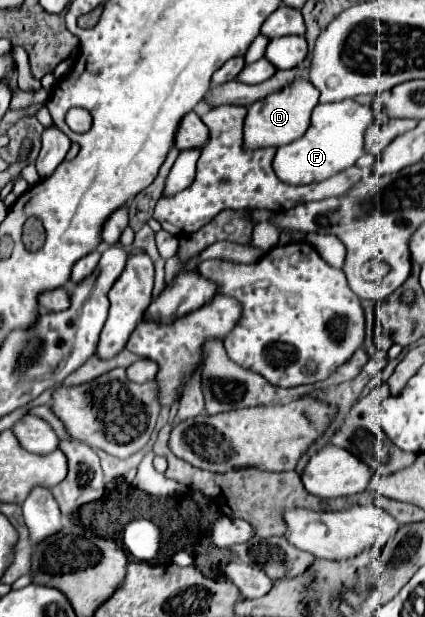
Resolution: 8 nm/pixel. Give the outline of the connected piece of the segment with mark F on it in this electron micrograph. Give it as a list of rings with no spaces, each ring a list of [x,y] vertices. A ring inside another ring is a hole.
[[[354,99],[338,101],[338,103],[318,103],[312,113],[312,123],[304,137],[298,141],[292,141],[286,147],[278,147],[272,167],[274,173],[290,185],[308,185],[324,181],[352,165],[366,153],[364,151],[364,137],[366,131],[374,123],[388,123],[390,117],[386,115],[386,109],[376,111],[372,105],[362,105]]]

